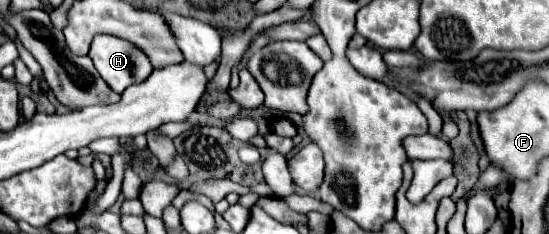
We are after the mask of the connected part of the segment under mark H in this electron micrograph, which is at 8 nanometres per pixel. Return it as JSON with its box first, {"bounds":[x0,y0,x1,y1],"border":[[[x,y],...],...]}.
{"bounds":[88,35,154,93],"border":[[[96,35],[88,57],[116,93],[122,93],[128,85],[142,83],[154,69],[142,49],[114,35]]]}

